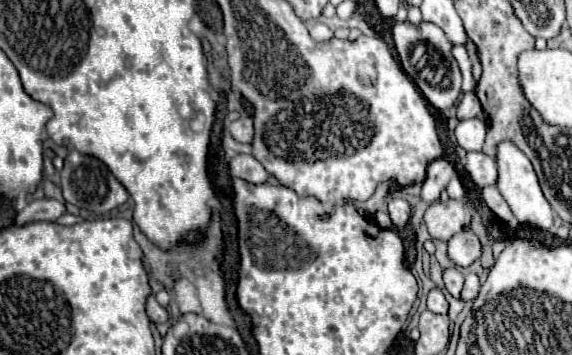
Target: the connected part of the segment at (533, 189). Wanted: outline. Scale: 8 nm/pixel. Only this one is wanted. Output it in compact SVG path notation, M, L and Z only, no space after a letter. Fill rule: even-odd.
M501 141L497 145L497 169L499 169L497 189L503 195L503 199L509 203L517 221L519 223L531 223L531 225L541 227L541 229L551 229L555 213L541 193L537 175L533 171L531 161L527 159L527 155L517 145L511 145L511 141Z

